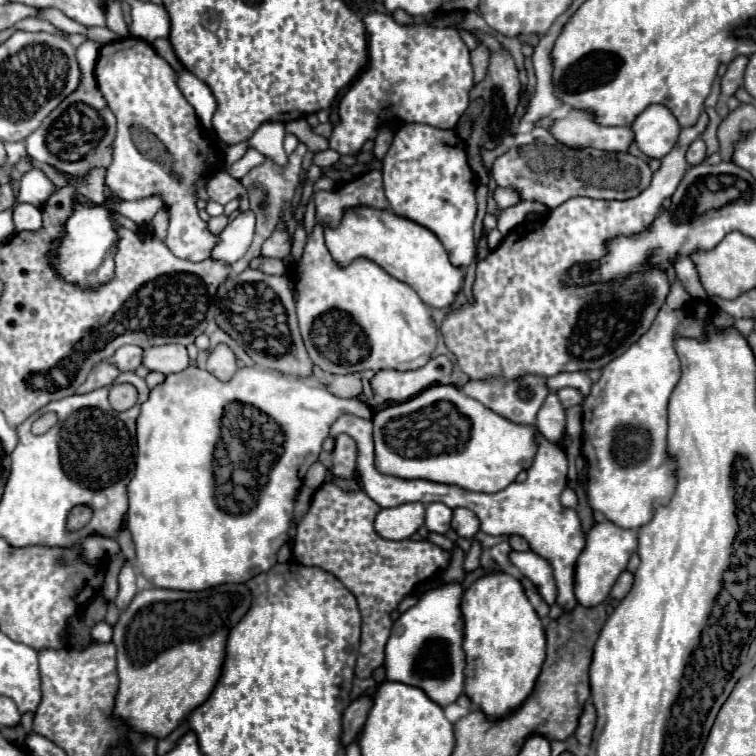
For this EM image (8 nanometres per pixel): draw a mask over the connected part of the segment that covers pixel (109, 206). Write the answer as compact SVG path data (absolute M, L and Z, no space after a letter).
M106 200L102 206L88 206L88 204L78 204L76 210L72 212L70 220L66 222L66 234L60 240L58 250L54 250L54 264L56 270L64 280L70 280L72 284L78 284L82 288L88 286L98 286L110 280L114 274L114 248L116 248L116 232L114 232L114 220L110 216L112 210L124 214L126 218L134 220L138 226L150 224L154 214L162 208L164 202L160 204L134 204L134 202L112 202Z

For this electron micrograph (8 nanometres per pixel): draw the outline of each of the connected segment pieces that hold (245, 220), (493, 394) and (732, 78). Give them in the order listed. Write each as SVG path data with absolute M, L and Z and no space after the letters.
M248 210L248 212L238 214L222 230L222 234L218 236L218 242L212 248L210 258L224 264L238 262L246 254L252 242L252 236L254 236L254 214Z
M526 374L526 376L514 378L514 380L504 380L500 376L494 376L494 378L486 378L486 380L470 380L462 388L462 392L516 424L534 424L536 414L548 396L548 386L546 386L544 376L534 376L534 374Z
M738 56L728 64L726 74L722 76L722 96L732 96L742 86L746 64L748 64L746 56Z

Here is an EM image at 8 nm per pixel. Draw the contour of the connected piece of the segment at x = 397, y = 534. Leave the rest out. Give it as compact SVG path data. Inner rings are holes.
M422 502L384 508L376 516L376 532L388 540L406 540L424 524L426 506Z

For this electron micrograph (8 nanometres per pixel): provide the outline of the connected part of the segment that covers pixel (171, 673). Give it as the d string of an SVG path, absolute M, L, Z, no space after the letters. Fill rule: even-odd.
M222 584L202 592L178 592L150 588L134 596L134 600L120 612L114 626L114 644L118 646L118 676L120 688L116 696L114 716L130 724L138 732L154 738L166 738L178 724L210 696L216 686L226 658L226 638L232 624L238 624L250 610L252 592L246 584Z

